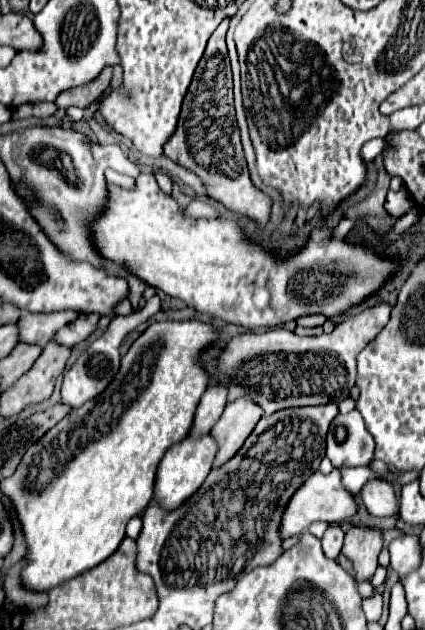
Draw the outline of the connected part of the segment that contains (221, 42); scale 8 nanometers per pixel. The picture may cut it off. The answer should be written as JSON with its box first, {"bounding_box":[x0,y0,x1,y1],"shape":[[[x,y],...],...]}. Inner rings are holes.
{"bounding_box":[163,20,271,228],"shape":[[[229,20],[221,22],[217,30],[211,34],[205,54],[193,74],[193,82],[185,94],[177,128],[171,140],[167,140],[167,144],[163,146],[163,152],[167,158],[195,172],[203,180],[213,200],[221,202],[229,210],[235,210],[253,218],[263,228],[271,214],[271,198],[253,186],[249,178],[249,168],[243,156],[239,126],[237,126],[235,108],[233,108],[231,64],[229,64],[227,46],[225,46],[227,26],[229,26]]]}

